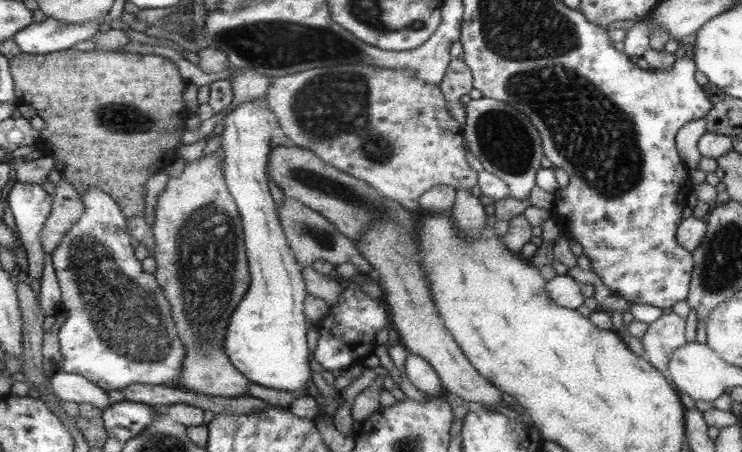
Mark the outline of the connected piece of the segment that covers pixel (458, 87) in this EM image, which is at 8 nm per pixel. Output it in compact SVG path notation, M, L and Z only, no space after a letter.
M459 41L451 45L451 64L444 69L441 83L438 85L440 94L452 112L453 118L461 125L464 124L464 104L459 101L463 95L467 95L472 89L472 77L469 68L463 61L462 45Z

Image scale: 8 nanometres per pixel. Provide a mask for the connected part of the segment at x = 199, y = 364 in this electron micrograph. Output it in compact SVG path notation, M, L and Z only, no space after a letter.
M215 154L186 164L179 176L169 178L155 202L154 224L151 227L155 238L152 254L156 262L154 277L172 306L177 334L185 346L180 383L192 393L221 398L248 394L249 379L229 362L228 355L224 353L228 323L251 284L247 252L243 252L243 224L239 224L239 217L236 203L224 182L221 163L216 160Z

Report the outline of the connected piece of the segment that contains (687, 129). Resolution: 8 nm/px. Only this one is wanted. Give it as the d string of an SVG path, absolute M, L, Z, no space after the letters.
M699 118L699 120L692 120L683 124L675 133L676 150L679 150L679 156L685 162L685 166L689 166L689 172L696 169L701 158L696 144L701 134L705 131L705 120L704 118Z

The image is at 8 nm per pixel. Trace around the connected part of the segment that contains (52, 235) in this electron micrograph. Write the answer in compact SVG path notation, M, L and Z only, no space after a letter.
M61 178L54 186L50 199L50 214L39 231L39 242L44 254L51 256L61 237L83 215L83 209L78 192Z

